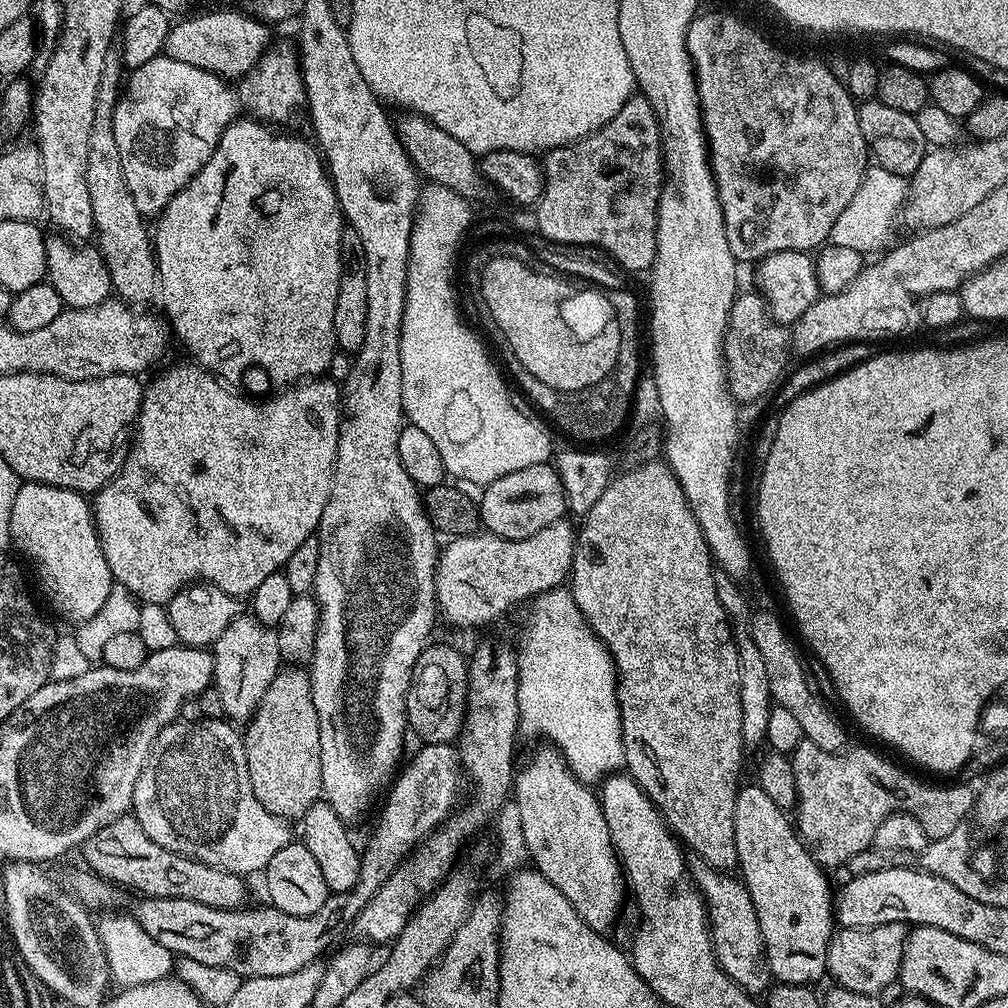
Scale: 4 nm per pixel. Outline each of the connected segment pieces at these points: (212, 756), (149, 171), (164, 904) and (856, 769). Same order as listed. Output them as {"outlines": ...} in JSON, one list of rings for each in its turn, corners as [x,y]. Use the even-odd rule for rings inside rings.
{"outlines":[[[[200,718],[192,722],[177,722],[167,724],[165,728],[158,734],[156,743],[152,746],[152,755],[148,761],[148,767],[138,778],[138,782],[134,786],[134,798],[132,799],[132,812],[136,821],[142,826],[142,830],[146,830],[146,838],[150,838],[150,842],[158,842],[158,846],[162,846],[171,852],[177,852],[183,856],[188,856],[191,860],[201,860],[206,866],[214,866],[218,870],[226,870],[233,872],[242,877],[247,877],[248,872],[263,873],[268,867],[270,858],[274,858],[274,854],[278,854],[278,850],[282,850],[293,839],[289,821],[282,819],[281,816],[270,814],[270,810],[266,810],[266,806],[262,806],[262,802],[258,802],[258,798],[254,798],[254,786],[250,786],[250,770],[246,766],[246,750],[244,742],[239,731],[235,732],[233,725],[227,719],[209,720]]],[[[163,54],[131,69],[122,95],[116,101],[114,139],[122,153],[122,170],[130,192],[146,218],[159,217],[170,198],[186,187],[199,174],[202,166],[206,166],[210,154],[214,154],[222,134],[239,113],[236,111],[240,108],[240,96],[232,88],[235,87],[223,76],[216,76],[198,66],[186,66],[186,62],[174,62],[174,58]]],[[[455,743],[420,746],[416,757],[403,767],[387,791],[388,801],[380,814],[380,821],[368,845],[362,848],[358,882],[348,892],[329,894],[314,914],[295,916],[271,906],[215,908],[186,898],[149,896],[141,899],[141,904],[134,909],[136,921],[150,938],[154,938],[154,942],[162,942],[166,950],[205,966],[225,967],[243,978],[294,974],[294,970],[317,963],[327,948],[335,949],[345,939],[343,936],[355,925],[358,914],[362,914],[370,898],[378,894],[388,876],[411,857],[417,845],[427,840],[457,811],[463,784],[466,784],[466,773],[460,763],[460,749]]],[[[804,739],[790,753],[796,783],[794,824],[800,839],[808,845],[821,868],[833,870],[832,868],[838,867],[839,864],[847,865],[848,860],[854,858],[859,851],[873,847],[872,839],[878,826],[882,826],[884,819],[895,812],[905,812],[918,818],[918,822],[922,822],[922,830],[926,830],[929,841],[946,837],[946,834],[953,833],[960,824],[969,819],[974,808],[974,792],[966,785],[948,784],[945,788],[939,788],[936,784],[923,784],[922,781],[915,780],[910,773],[903,772],[898,765],[883,760],[876,752],[867,752],[864,748],[847,752],[827,752],[814,746],[814,742]]]]}

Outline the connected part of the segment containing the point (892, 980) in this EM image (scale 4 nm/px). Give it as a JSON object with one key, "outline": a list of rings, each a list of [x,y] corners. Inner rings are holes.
{"outline":[[[898,922],[869,928],[837,927],[828,947],[827,975],[833,976],[835,983],[846,990],[867,996],[880,996],[883,988],[897,983],[909,931],[909,925]]]}

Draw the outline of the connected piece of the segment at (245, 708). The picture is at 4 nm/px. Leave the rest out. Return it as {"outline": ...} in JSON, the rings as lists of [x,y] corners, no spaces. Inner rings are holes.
{"outline":[[[241,614],[214,645],[214,687],[221,695],[227,719],[232,722],[251,720],[262,702],[270,682],[281,671],[280,637],[275,627],[262,623],[251,614]]]}

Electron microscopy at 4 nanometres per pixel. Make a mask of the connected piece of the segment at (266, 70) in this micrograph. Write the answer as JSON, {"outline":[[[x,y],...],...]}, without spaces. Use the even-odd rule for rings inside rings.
{"outline":[[[288,44],[269,47],[259,64],[239,81],[240,96],[249,117],[263,120],[273,126],[284,126],[287,120],[305,111],[308,94],[304,89],[304,71],[300,68],[297,49]]]}

